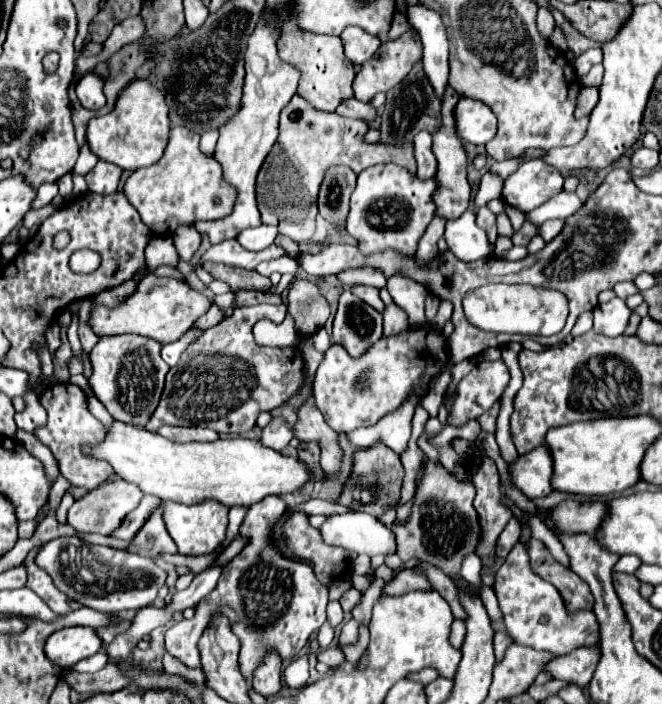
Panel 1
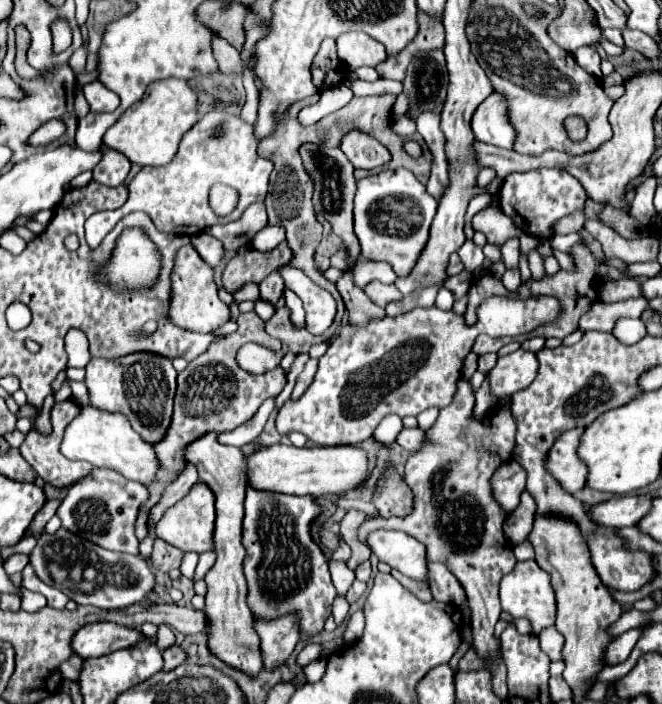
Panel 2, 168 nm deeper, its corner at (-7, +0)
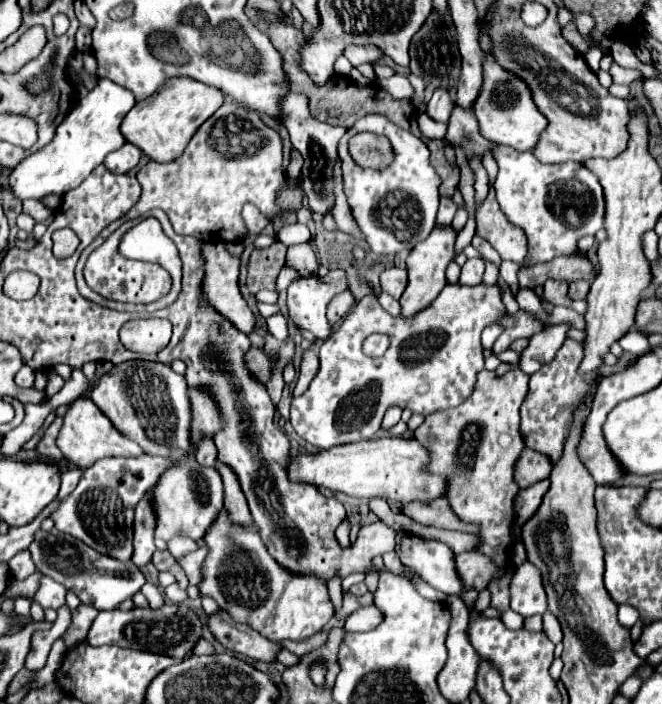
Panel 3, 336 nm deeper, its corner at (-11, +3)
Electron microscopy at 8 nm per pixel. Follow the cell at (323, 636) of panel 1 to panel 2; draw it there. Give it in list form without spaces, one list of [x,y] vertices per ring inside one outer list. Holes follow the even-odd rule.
[[[336,596],[334,604],[332,604],[332,614],[334,614],[334,618],[336,618],[336,624],[340,624],[340,622],[346,618],[348,608],[350,608],[350,604],[346,602],[346,598],[344,598],[344,596]]]

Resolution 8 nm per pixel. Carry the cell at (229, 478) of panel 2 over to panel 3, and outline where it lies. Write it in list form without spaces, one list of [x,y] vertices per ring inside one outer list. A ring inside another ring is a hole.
[[[216,465],[216,471],[224,481],[224,509],[228,509],[228,517],[232,517],[234,525],[252,525],[246,497],[240,489],[240,481],[236,481],[236,473],[232,473],[228,465]]]

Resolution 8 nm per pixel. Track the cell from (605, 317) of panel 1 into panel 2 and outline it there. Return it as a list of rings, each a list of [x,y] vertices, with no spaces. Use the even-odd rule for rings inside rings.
[[[624,318],[616,322],[616,328],[612,334],[624,344],[634,344],[646,336],[646,326],[640,318]]]

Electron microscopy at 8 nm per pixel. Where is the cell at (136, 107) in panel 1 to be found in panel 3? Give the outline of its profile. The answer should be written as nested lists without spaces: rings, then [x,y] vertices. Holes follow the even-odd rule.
[[[172,77],[166,81],[166,87],[154,93],[148,101],[128,111],[120,125],[120,133],[128,143],[140,147],[150,159],[168,163],[184,153],[190,137],[222,105],[222,101],[224,93],[216,87],[208,87],[192,77]]]

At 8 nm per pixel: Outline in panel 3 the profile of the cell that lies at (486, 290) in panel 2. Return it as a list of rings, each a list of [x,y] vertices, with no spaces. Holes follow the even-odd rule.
[[[520,309],[520,311],[514,315],[514,323],[506,325],[504,331],[502,331],[502,335],[494,341],[492,351],[494,351],[494,353],[506,351],[508,345],[510,345],[514,339],[518,339],[518,337],[526,337],[526,339],[530,339],[530,337],[536,335],[540,329],[544,329],[544,325],[540,323],[540,319]]]

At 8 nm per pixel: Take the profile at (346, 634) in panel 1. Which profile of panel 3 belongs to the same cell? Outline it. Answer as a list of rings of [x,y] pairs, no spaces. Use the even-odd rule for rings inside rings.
[[[374,605],[360,607],[360,609],[356,609],[356,611],[346,619],[344,631],[346,631],[346,633],[370,631],[370,629],[372,629],[372,627],[376,627],[380,621],[382,621],[382,613],[380,613]]]

